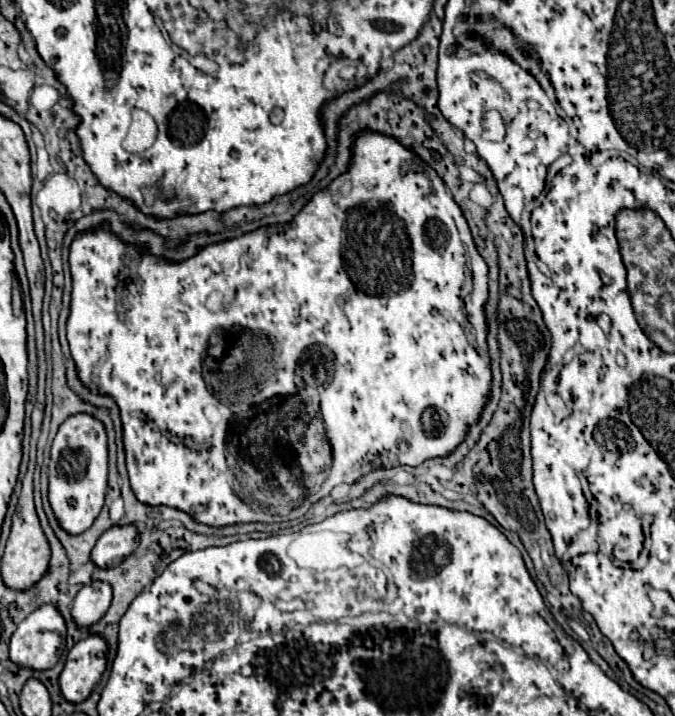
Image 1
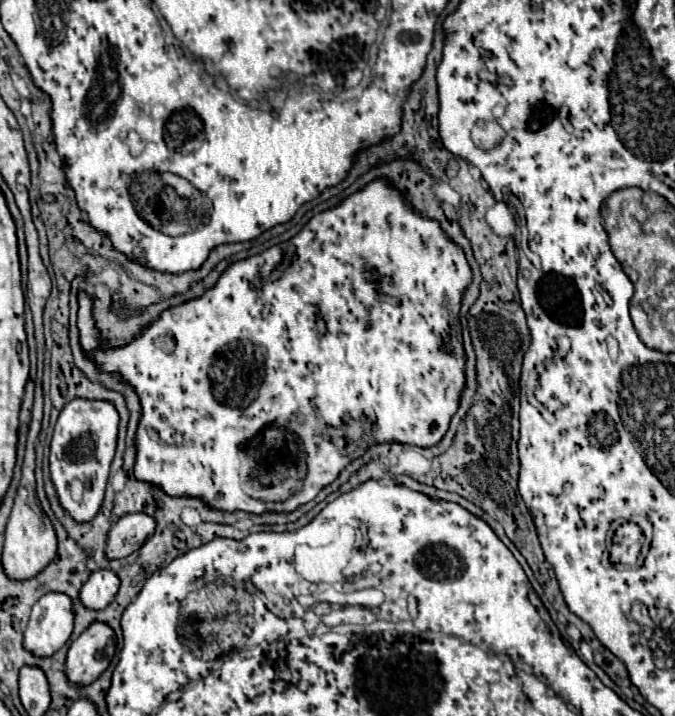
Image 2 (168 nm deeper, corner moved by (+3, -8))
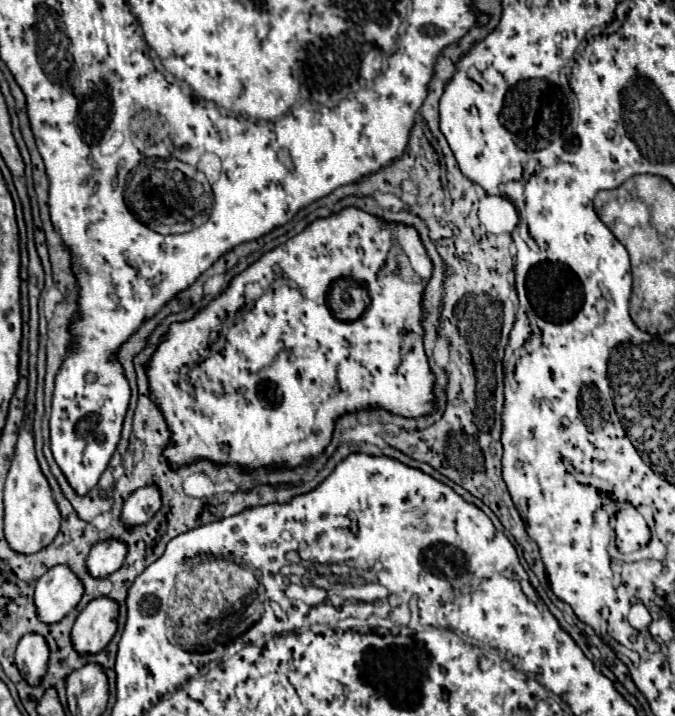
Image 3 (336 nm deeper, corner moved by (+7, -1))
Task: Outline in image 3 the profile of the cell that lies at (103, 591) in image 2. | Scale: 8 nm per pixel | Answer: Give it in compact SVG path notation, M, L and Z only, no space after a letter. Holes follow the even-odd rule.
M106 538L106 540L100 540L90 550L86 564L94 578L102 578L116 572L122 566L126 554L128 554L128 546L122 540Z

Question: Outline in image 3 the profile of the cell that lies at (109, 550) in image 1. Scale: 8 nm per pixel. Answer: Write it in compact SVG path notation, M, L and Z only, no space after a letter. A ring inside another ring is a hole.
M144 486L132 492L132 496L124 502L122 510L122 520L126 526L136 526L136 524L146 524L162 506L160 498L160 488L158 486Z

